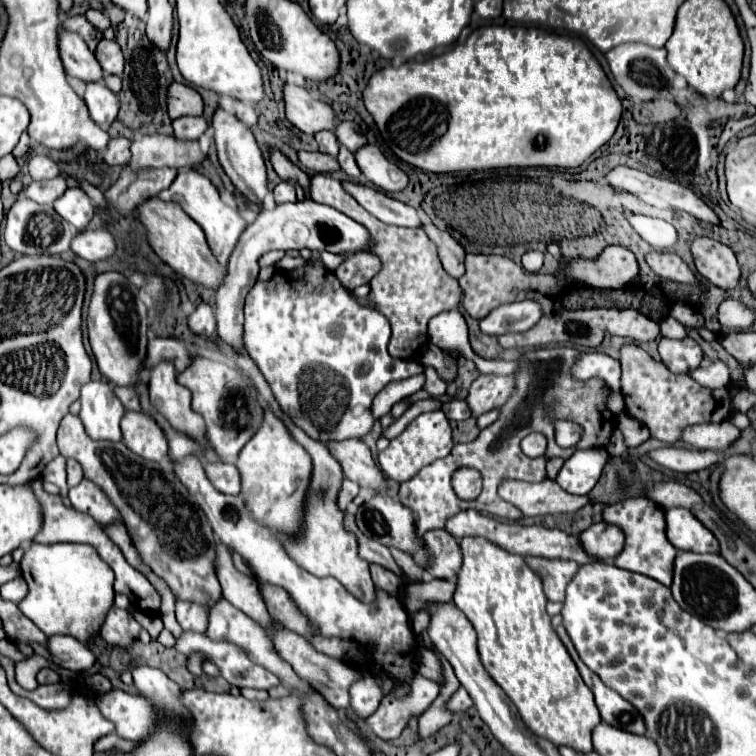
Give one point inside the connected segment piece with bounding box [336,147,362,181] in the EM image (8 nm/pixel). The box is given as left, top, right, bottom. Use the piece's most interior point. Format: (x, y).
(347, 162)

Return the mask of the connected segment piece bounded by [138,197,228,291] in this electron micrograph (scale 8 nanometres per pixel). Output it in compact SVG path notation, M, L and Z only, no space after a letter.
M152 197L152 201L140 205L138 209L140 209L138 219L144 223L144 227L148 231L148 241L164 263L168 263L176 273L188 277L190 281L194 281L206 289L216 291L224 283L228 269L218 263L212 249L208 247L202 227L196 225L196 221L192 221L192 217L188 217L184 213L184 209L180 209L180 205L166 203L166 201L160 201L158 197Z

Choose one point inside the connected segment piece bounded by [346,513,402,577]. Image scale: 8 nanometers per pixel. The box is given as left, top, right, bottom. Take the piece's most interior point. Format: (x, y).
(372, 551)

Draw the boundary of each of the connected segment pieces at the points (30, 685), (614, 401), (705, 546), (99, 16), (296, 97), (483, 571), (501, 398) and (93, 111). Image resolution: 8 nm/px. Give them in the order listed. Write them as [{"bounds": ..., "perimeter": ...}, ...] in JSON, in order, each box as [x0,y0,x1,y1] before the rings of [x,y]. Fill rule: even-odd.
[{"bounds":[16,655,52,691],"perimeter":[[[32,655],[32,657],[28,657],[28,661],[16,663],[16,681],[18,681],[24,689],[34,691],[34,689],[38,687],[36,673],[38,673],[42,667],[52,667],[52,663],[46,661],[46,657],[42,657],[42,655]]]},{"bounds":[606,387,624,412],"perimeter":[[[606,387],[607,390],[607,407],[611,412],[622,412],[624,410],[623,396],[620,391],[614,391],[610,387]]]},{"bounds":[664,507,718,553],"perimeter":[[[684,507],[664,509],[666,517],[666,537],[682,551],[696,553],[718,553],[716,537]]]},{"bounds":[86,9,110,33],"perimeter":[[[90,9],[90,11],[86,13],[86,19],[88,19],[100,33],[104,33],[104,31],[110,27],[110,21],[108,21],[108,17],[106,17],[102,11]]]},{"bounds":[284,83,336,135],"perimeter":[[[288,83],[284,87],[284,103],[288,121],[306,135],[316,135],[324,129],[336,129],[334,109],[328,103],[312,99],[304,87]]]},{"bounds":[452,537,602,751],"perimeter":[[[464,537],[460,549],[462,567],[452,601],[476,629],[484,669],[504,689],[532,733],[554,745],[592,751],[590,733],[602,719],[592,691],[584,685],[572,657],[550,625],[540,577],[522,555],[512,555],[486,537]]]},{"bounds":[466,375,514,417],"perimeter":[[[480,375],[472,387],[466,403],[474,417],[488,413],[492,409],[500,409],[514,393],[514,377],[504,375]]]},{"bounds":[84,83,118,129],"perimeter":[[[104,83],[86,85],[84,101],[88,105],[90,117],[102,129],[108,129],[118,115],[118,99]]]}]

